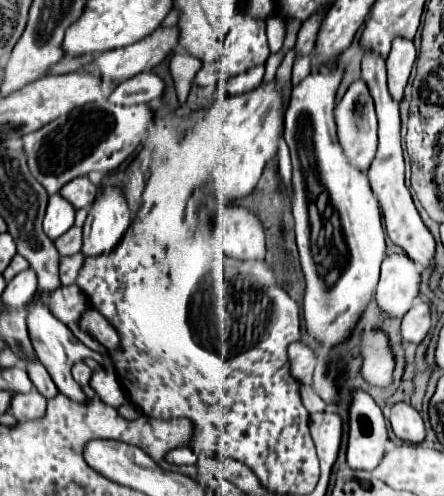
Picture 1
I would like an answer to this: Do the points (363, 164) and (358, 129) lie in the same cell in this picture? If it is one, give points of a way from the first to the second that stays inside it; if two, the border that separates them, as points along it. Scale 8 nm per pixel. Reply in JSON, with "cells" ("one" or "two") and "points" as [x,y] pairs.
{"cells":"one","points":[[368,146]]}

